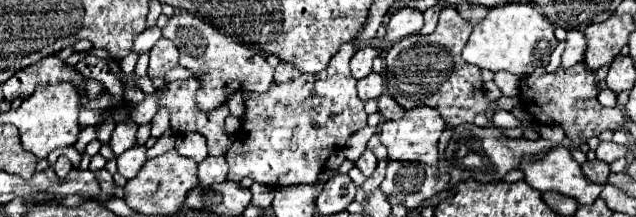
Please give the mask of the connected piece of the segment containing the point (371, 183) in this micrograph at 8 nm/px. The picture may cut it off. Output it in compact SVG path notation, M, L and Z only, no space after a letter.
M380 159L378 161L378 167L376 167L376 173L372 175L372 177L368 177L366 181L364 181L364 185L362 185L362 189L368 193L370 189L376 189L376 187L380 187L380 183L384 181L384 171L386 171L386 165L388 165L390 161L388 159Z

